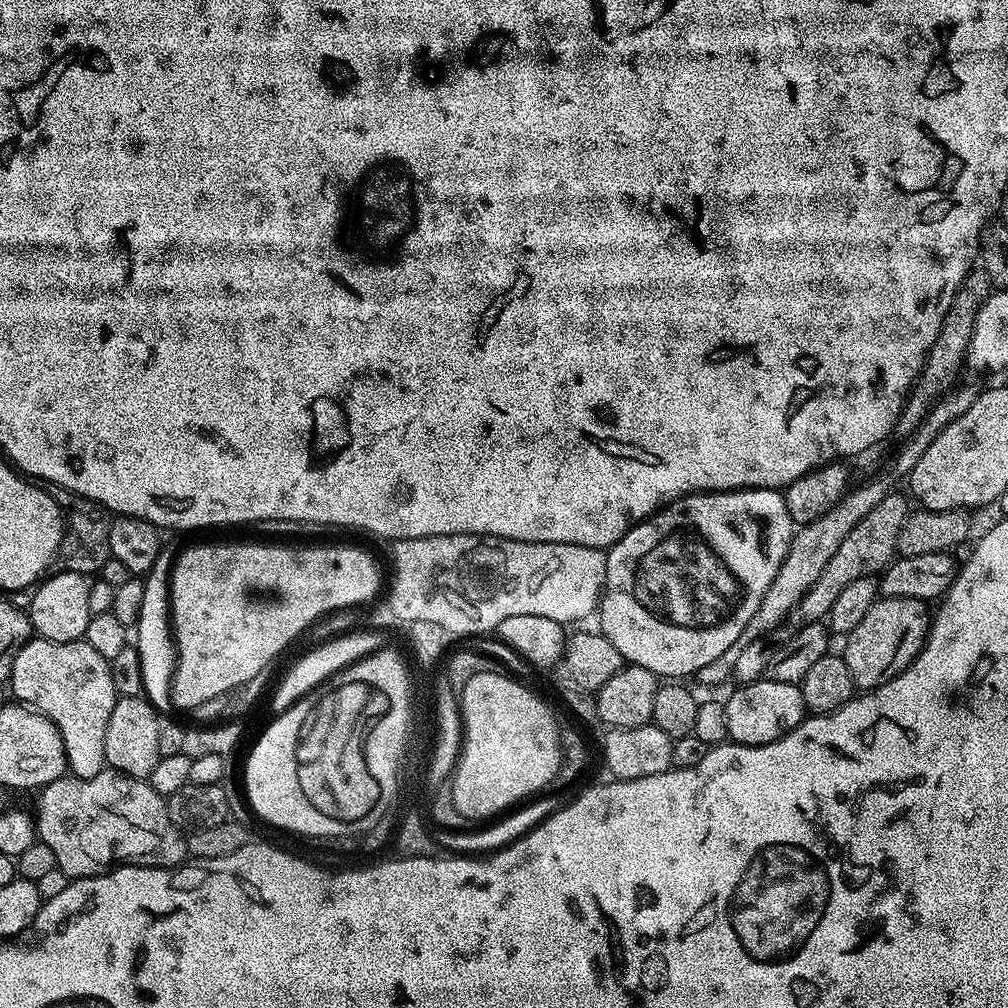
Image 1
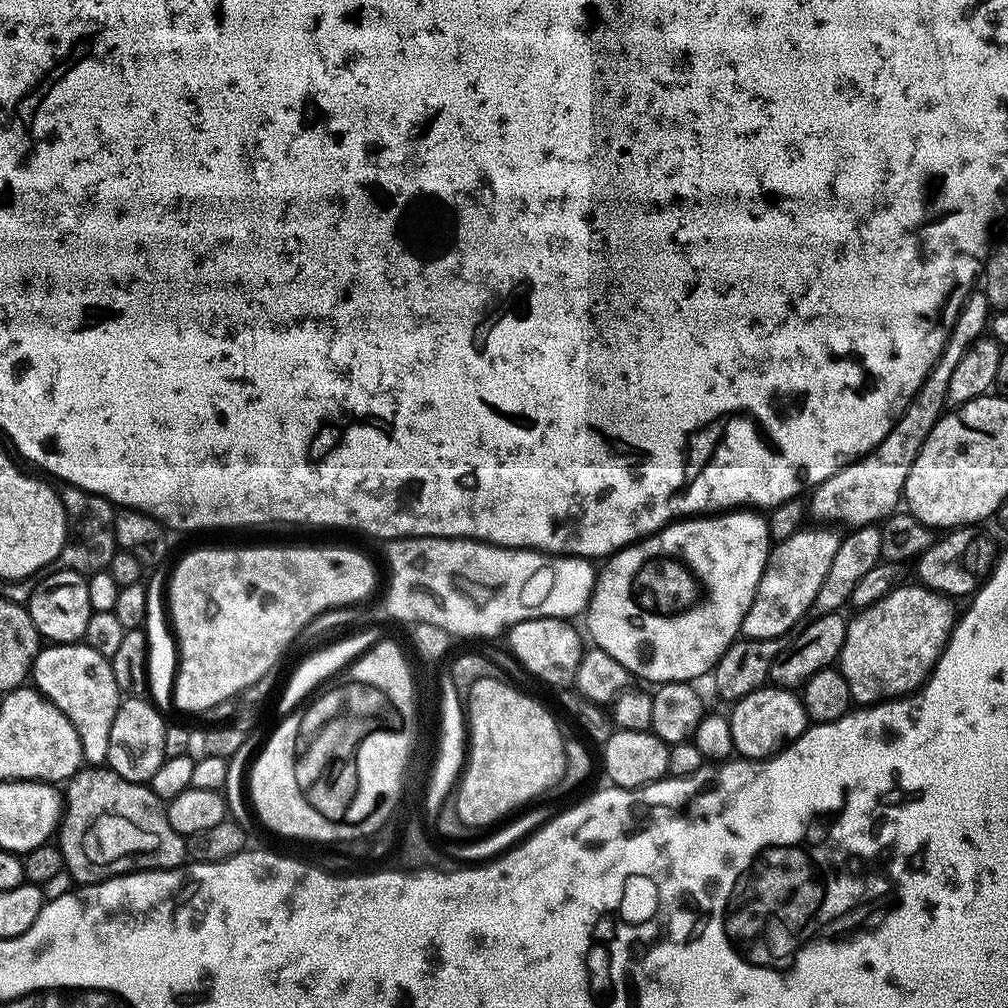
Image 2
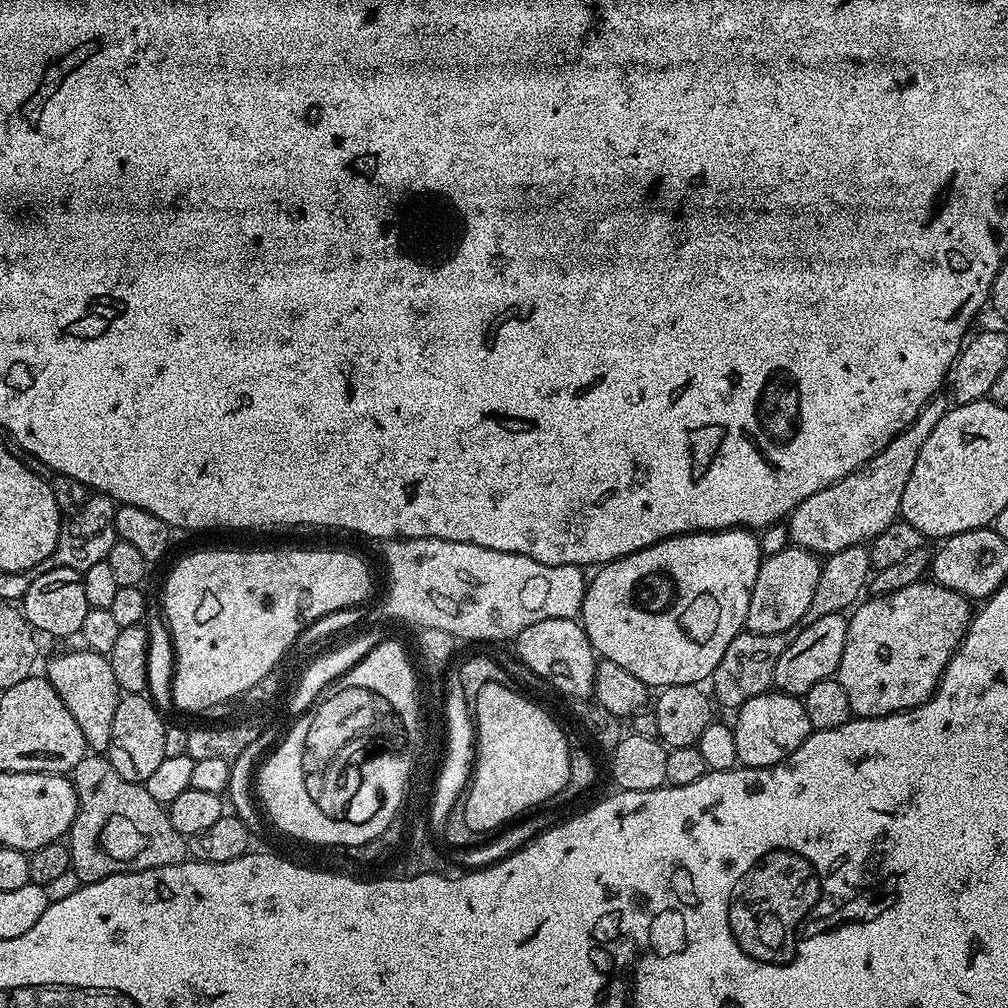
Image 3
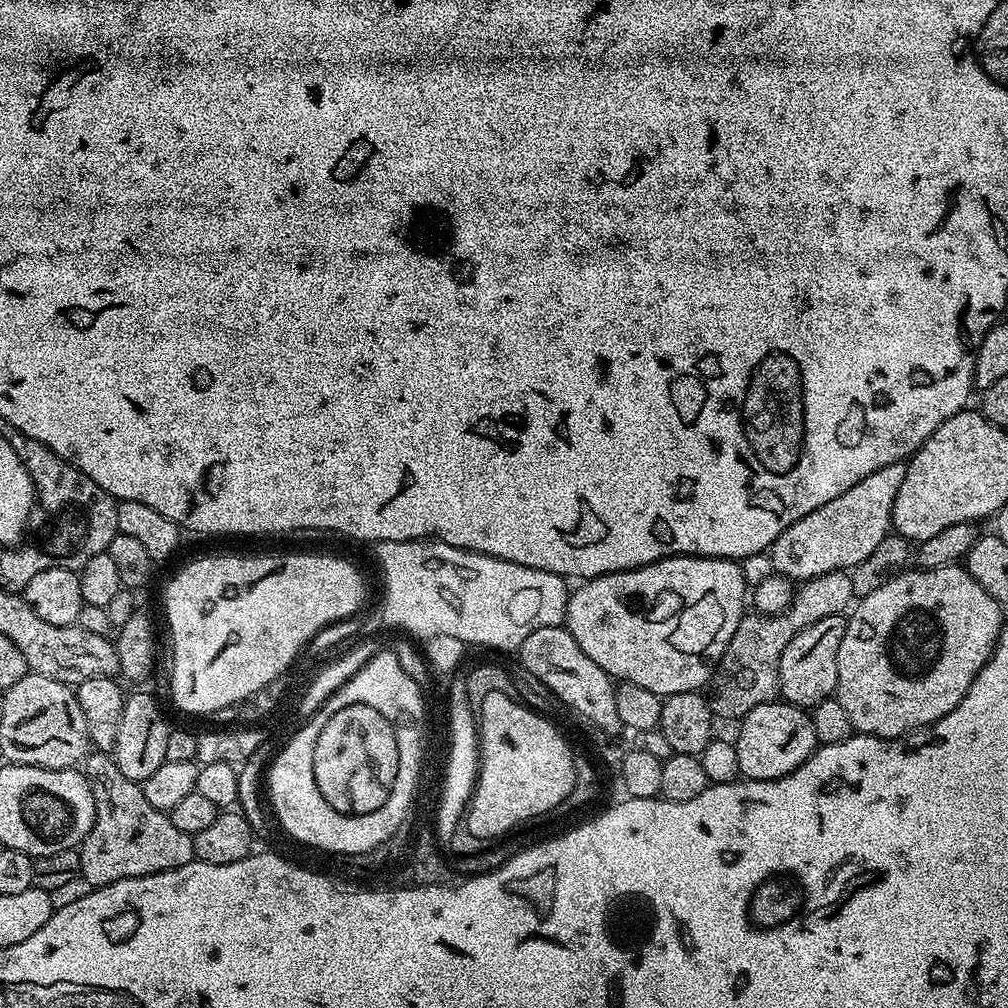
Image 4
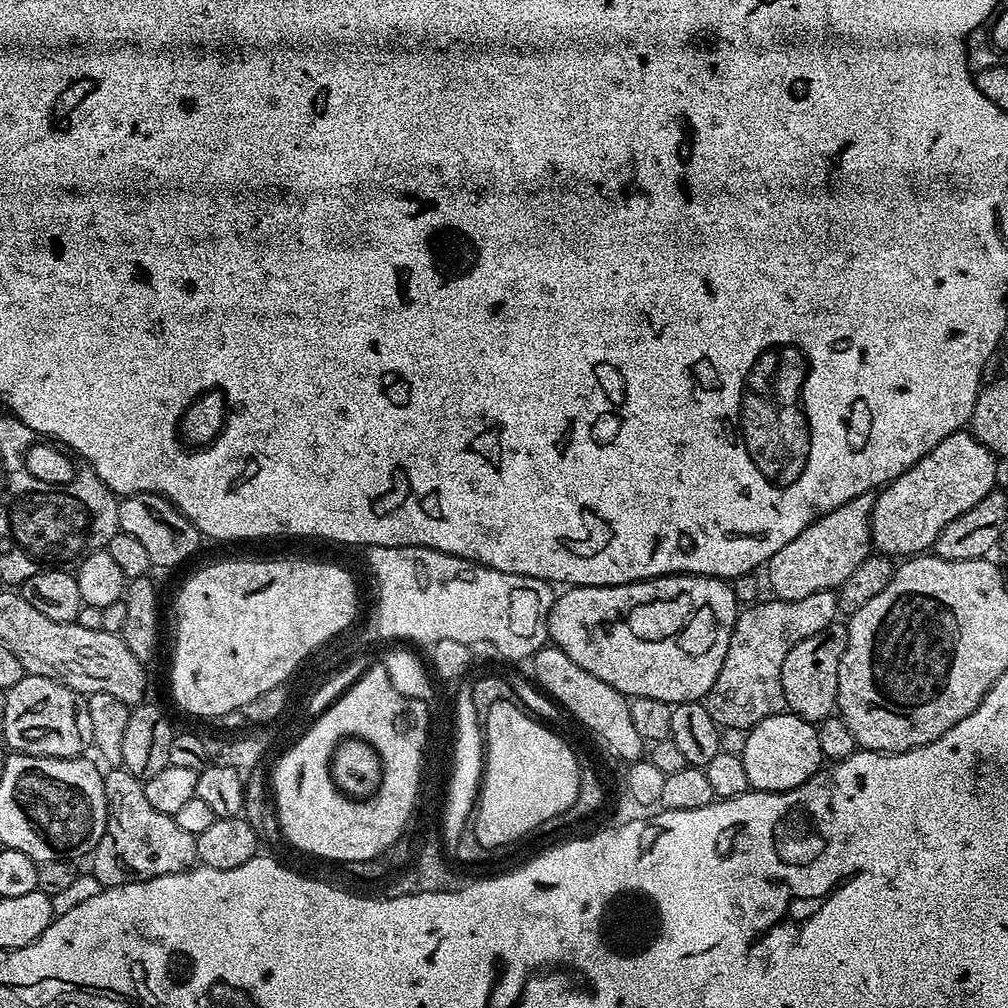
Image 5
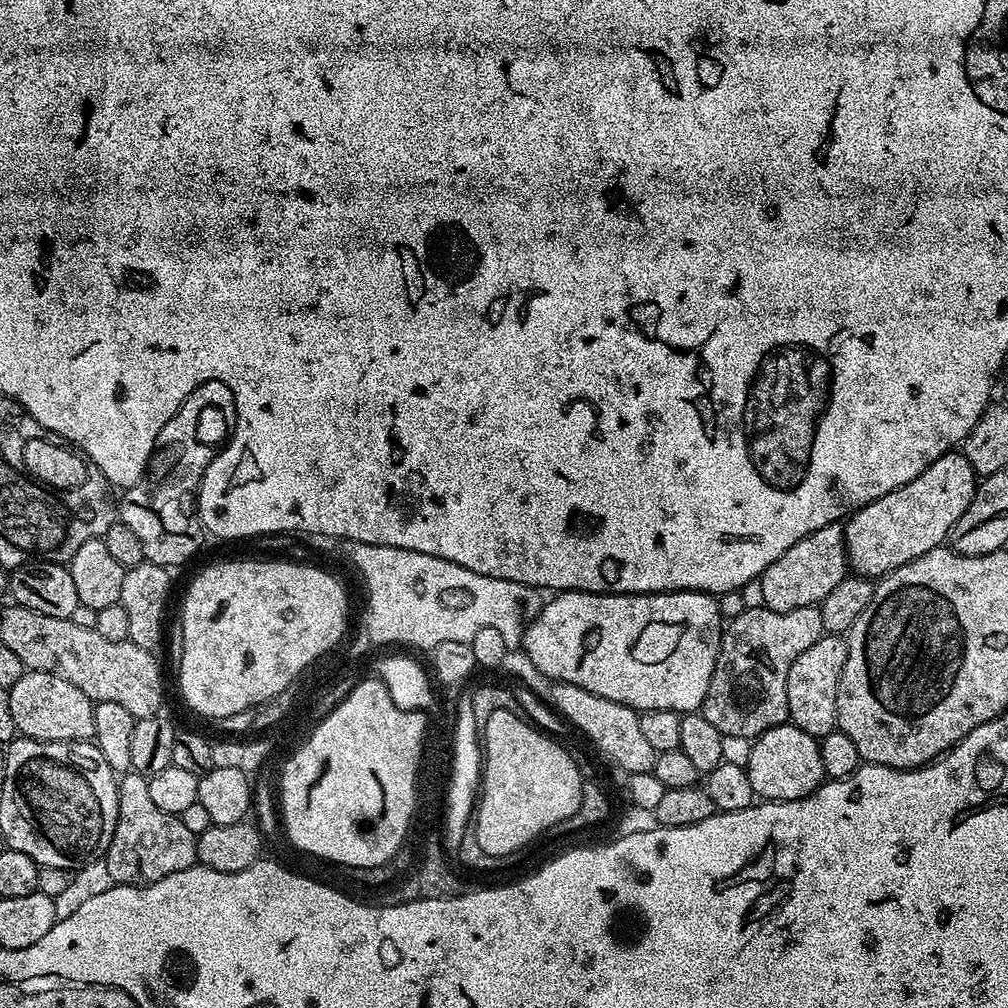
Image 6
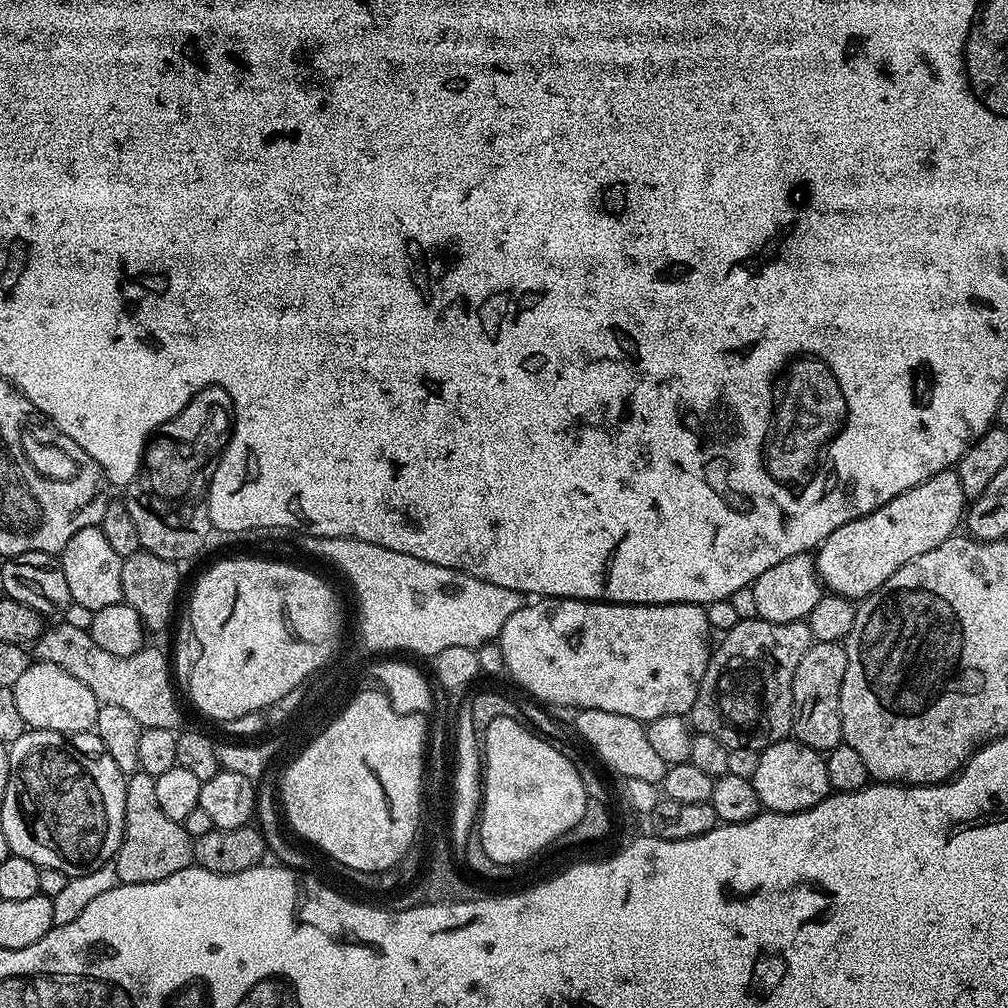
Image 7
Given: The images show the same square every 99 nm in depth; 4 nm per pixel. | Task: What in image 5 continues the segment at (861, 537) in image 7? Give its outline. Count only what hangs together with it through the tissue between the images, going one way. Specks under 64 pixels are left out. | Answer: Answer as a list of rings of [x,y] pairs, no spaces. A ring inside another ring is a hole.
[[[961,430],[942,438],[942,442],[938,442],[938,446],[930,450],[930,454],[923,456],[917,464],[910,466],[910,470],[906,470],[875,493],[870,517],[873,549],[893,558],[911,558],[927,553],[935,545],[938,534],[942,534],[942,530],[950,526],[950,522],[954,522],[958,514],[978,506],[978,502],[982,502],[982,498],[986,498],[986,494],[997,487],[996,463],[996,453],[975,440],[971,431]]]

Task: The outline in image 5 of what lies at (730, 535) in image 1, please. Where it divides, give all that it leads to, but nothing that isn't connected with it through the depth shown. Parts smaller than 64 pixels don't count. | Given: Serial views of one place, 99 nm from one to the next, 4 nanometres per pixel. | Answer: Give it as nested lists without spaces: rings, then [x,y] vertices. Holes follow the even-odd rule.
[[[677,574],[674,576],[655,576],[649,580],[635,580],[629,584],[615,584],[614,586],[575,586],[555,597],[552,609],[548,615],[548,636],[555,647],[560,648],[570,662],[582,666],[586,674],[594,674],[594,678],[602,678],[606,686],[614,686],[614,690],[621,692],[623,696],[638,698],[658,698],[658,702],[666,702],[673,706],[685,704],[691,700],[703,701],[708,691],[714,686],[714,678],[718,678],[718,670],[722,670],[722,662],[726,658],[726,650],[730,646],[730,634],[732,627],[736,625],[738,605],[734,598],[734,590],[731,583],[720,580],[716,576],[689,576]]]

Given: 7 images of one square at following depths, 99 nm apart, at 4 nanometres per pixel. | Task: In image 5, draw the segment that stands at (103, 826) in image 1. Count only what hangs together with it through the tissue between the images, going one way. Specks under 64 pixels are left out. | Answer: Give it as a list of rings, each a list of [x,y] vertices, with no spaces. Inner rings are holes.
[[[112,766],[104,772],[104,789],[108,799],[106,830],[98,846],[90,854],[90,874],[101,889],[133,884],[159,876],[187,872],[197,863],[196,838],[181,830],[175,816],[154,810],[144,793],[144,786],[122,766]]]

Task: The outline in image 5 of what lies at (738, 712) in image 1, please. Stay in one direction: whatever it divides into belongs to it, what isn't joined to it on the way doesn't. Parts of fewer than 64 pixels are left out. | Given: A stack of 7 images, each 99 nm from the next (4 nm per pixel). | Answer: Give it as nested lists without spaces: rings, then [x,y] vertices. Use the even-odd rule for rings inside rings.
[[[787,710],[762,718],[747,729],[744,749],[739,749],[742,766],[746,766],[749,789],[757,792],[785,792],[805,784],[825,763],[822,746],[818,746],[816,725]]]

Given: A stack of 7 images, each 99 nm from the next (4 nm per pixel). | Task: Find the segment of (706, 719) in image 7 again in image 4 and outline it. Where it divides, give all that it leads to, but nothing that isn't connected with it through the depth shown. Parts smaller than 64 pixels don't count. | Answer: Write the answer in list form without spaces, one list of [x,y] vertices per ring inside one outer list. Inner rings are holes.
[[[841,570],[803,581],[795,589],[792,603],[780,613],[772,615],[753,614],[754,616],[745,614],[741,616],[710,681],[710,689],[712,688],[710,703],[713,717],[720,719],[721,716],[724,720],[739,722],[744,719],[746,714],[750,714],[750,710],[754,710],[754,706],[773,703],[780,696],[780,659],[782,658],[782,650],[786,650],[786,646],[790,646],[792,639],[802,630],[806,630],[806,626],[814,626],[814,622],[818,622],[822,618],[847,613],[853,600],[854,586],[852,585],[852,577],[847,571]]]

